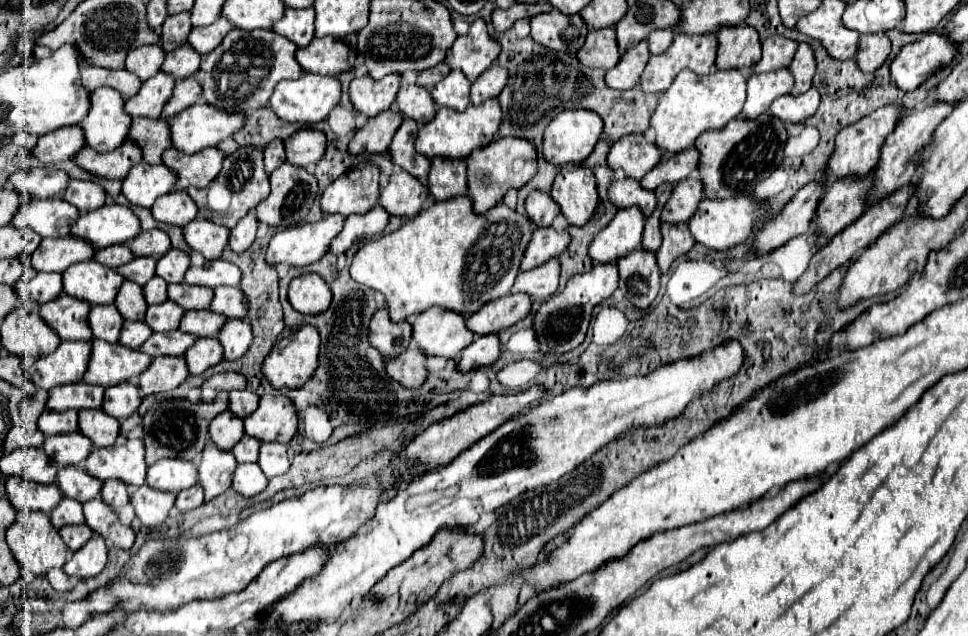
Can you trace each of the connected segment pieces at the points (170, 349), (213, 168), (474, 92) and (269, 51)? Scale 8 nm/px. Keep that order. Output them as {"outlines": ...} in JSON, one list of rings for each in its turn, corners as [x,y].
{"outlines":[[[[175,329],[171,333],[153,333],[143,345],[141,351],[149,353],[151,357],[157,355],[185,355],[185,351],[195,343],[197,339],[191,337],[191,333],[183,333],[181,329]]],[[[175,147],[167,149],[163,153],[163,161],[179,173],[179,185],[177,189],[187,189],[189,185],[195,187],[207,187],[221,169],[223,163],[223,151],[219,147],[207,147],[199,153],[187,155]]],[[[493,63],[491,69],[487,69],[483,73],[483,77],[479,77],[471,85],[471,103],[479,105],[489,97],[497,97],[503,91],[503,87],[507,85],[507,77],[509,77],[507,69],[503,69],[497,63]]],[[[271,29],[229,31],[221,45],[213,49],[201,65],[201,69],[207,71],[203,79],[203,99],[211,105],[219,105],[223,109],[243,109],[245,113],[267,105],[277,81],[297,79],[303,75],[303,67],[297,63],[295,51],[297,47],[293,41]]]]}

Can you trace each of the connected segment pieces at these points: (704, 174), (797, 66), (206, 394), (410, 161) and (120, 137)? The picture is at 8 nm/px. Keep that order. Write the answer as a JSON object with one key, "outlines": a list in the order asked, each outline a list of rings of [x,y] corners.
{"outlines":[[[[763,113],[757,119],[735,117],[725,129],[699,135],[695,147],[701,153],[699,169],[701,181],[705,185],[705,195],[711,199],[727,199],[739,193],[751,193],[781,165],[785,143],[785,123],[769,113]]],[[[799,43],[797,53],[789,65],[793,77],[795,77],[795,87],[791,89],[793,95],[801,95],[805,93],[811,83],[813,83],[813,75],[815,75],[815,57],[813,57],[813,49],[809,43]]],[[[215,373],[213,377],[209,377],[203,385],[201,385],[201,399],[203,401],[213,401],[217,397],[217,393],[221,391],[233,391],[233,389],[245,389],[247,379],[241,373]]],[[[403,119],[403,123],[397,129],[389,149],[391,149],[393,163],[401,165],[407,173],[411,173],[413,177],[417,177],[417,179],[421,179],[425,183],[427,175],[429,175],[429,169],[431,169],[431,159],[429,157],[421,157],[421,153],[417,153],[415,147],[413,147],[417,131],[419,131],[419,123],[417,121]]],[[[99,87],[91,93],[91,113],[81,123],[85,143],[95,151],[117,149],[127,139],[131,121],[123,95],[113,87]]]]}

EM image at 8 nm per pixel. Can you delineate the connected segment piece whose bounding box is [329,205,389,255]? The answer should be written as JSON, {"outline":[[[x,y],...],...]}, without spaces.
{"outline":[[[381,205],[373,207],[365,215],[351,215],[345,219],[345,227],[333,239],[329,251],[339,255],[347,251],[355,241],[363,241],[363,239],[371,239],[379,235],[387,227],[387,223],[389,223],[389,213]]]}

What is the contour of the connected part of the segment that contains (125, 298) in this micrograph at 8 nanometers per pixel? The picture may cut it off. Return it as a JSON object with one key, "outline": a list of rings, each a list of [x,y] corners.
{"outline":[[[123,281],[117,293],[117,299],[115,299],[115,307],[129,321],[143,321],[147,313],[147,301],[143,297],[143,287],[133,281]]]}

